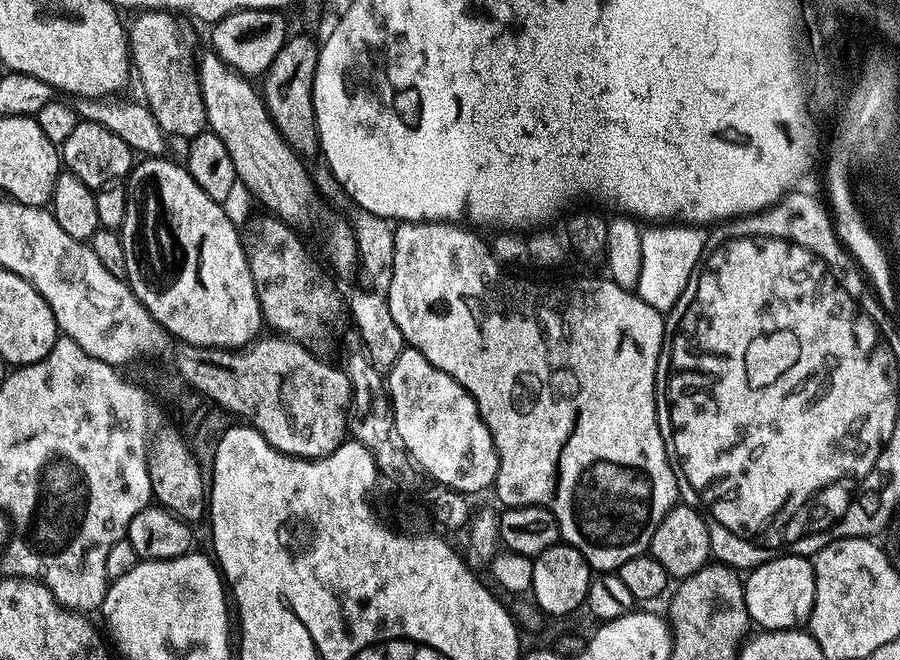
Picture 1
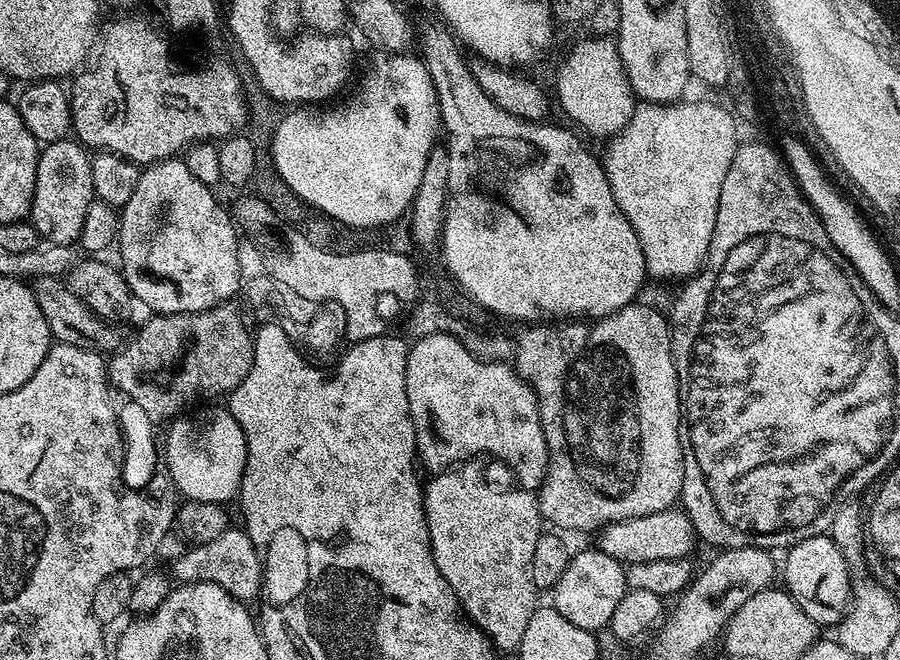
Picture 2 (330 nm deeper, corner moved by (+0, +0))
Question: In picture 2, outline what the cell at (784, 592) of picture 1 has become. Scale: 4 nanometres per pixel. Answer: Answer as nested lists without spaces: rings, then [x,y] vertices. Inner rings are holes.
[[[805,535],[788,548],[784,564],[782,560],[783,587],[816,625],[836,626],[844,619],[844,613],[850,607],[854,576],[831,535],[816,535]]]

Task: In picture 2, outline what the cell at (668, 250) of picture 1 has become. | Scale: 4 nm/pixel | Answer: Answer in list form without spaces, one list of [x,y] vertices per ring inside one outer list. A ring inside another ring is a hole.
[[[689,100],[673,102],[671,104],[655,104],[652,101],[637,101],[632,110],[631,120],[622,131],[616,133],[609,144],[605,156],[602,156],[604,172],[608,175],[611,192],[618,202],[619,208],[624,216],[631,222],[632,228],[638,234],[639,242],[643,246],[643,256],[645,271],[652,279],[670,280],[672,278],[691,277],[703,262],[706,254],[709,255],[711,248],[709,246],[710,238],[713,236],[714,222],[717,220],[718,198],[721,197],[722,182],[726,176],[728,160],[734,150],[734,132],[732,132],[732,122],[726,114],[721,111],[713,110],[707,104],[693,105]]]

